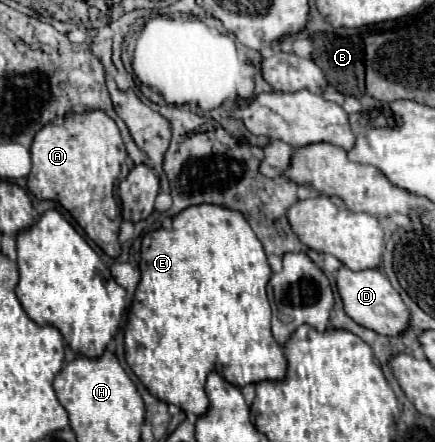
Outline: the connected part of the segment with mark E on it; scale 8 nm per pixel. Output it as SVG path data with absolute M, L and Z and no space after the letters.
M212 203L186 207L182 213L178 213L172 219L172 229L154 229L154 231L146 233L144 239L142 239L142 247L140 247L140 283L134 291L134 303L132 303L128 325L126 325L126 363L130 365L130 369L136 373L136 377L144 383L144 387L154 397L158 397L166 403L174 403L182 411L194 413L196 417L206 413L206 409L208 409L204 383L206 383L206 375L210 371L222 373L222 377L226 377L226 381L230 381L232 385L238 385L238 387L248 385L248 383L258 383L258 381L264 381L264 379L282 377L282 373L286 373L286 357L282 353L282 347L276 343L276 339L272 337L272 331L270 331L272 309L270 309L270 303L268 303L268 297L266 297L266 283L268 283L270 275L272 275L272 271L270 271L268 261L266 261L266 253L262 249L262 243L260 243L260 239L256 237L256 233L252 231L252 227L248 225L248 221L244 219L244 215L240 211L234 211L234 209L228 209L228 207L222 207L222 205L212 205Z

